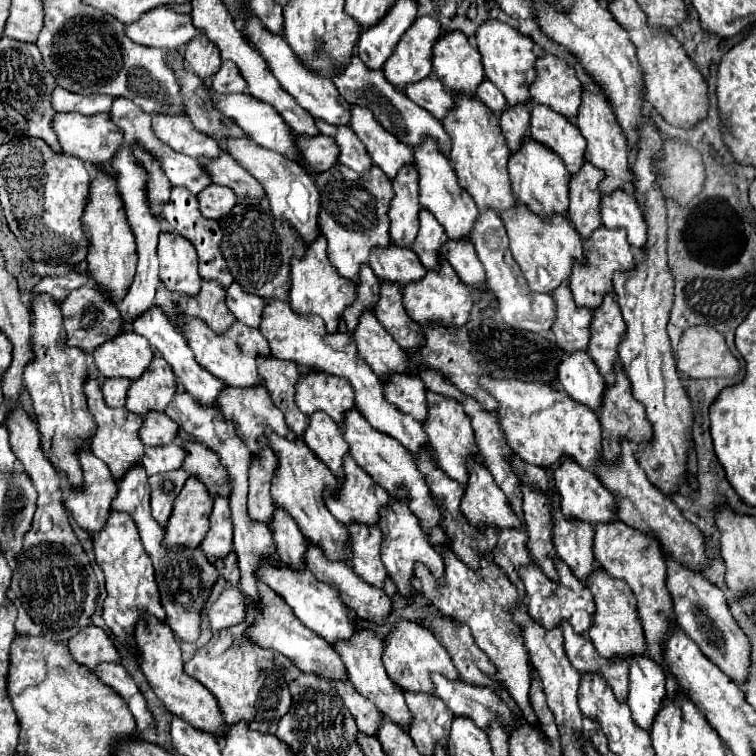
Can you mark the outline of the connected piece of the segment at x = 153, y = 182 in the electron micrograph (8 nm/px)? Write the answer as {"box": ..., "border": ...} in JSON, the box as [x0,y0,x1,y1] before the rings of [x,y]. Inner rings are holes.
{"box":[132,146,170,218],"border":[[[132,146],[132,156],[136,158],[136,162],[146,170],[148,174],[148,182],[146,182],[146,198],[150,204],[150,210],[154,212],[154,216],[160,218],[162,214],[162,202],[170,200],[170,180],[166,178],[162,166],[158,164],[156,158],[150,156],[148,150],[144,150],[142,146]]]}

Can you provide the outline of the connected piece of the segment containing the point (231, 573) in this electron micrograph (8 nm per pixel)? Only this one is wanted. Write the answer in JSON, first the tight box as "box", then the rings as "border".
{"box":[214,552,240,586],"border":[[[232,552],[228,558],[220,560],[220,562],[214,562],[216,568],[220,570],[220,576],[230,582],[232,586],[238,586],[240,584],[240,570],[238,570],[238,560],[236,560],[236,554]]]}

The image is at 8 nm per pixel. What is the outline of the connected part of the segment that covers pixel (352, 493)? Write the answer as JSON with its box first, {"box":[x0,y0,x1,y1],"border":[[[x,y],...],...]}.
{"box":[326,458,392,526],"border":[[[344,458],[346,480],[340,482],[336,496],[326,496],[326,506],[342,522],[358,522],[366,526],[376,526],[384,506],[392,502],[390,494],[382,486],[374,486],[374,480],[366,470],[362,470],[354,458]]]}

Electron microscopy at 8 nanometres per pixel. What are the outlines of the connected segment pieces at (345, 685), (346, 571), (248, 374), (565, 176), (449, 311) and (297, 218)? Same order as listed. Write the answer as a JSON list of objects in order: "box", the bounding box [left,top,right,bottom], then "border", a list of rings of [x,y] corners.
[{"box":[334,682,384,736],"border":[[[334,682],[338,694],[344,698],[348,710],[352,712],[352,716],[356,718],[358,724],[358,732],[362,734],[370,734],[376,736],[378,732],[378,722],[384,718],[380,714],[380,710],[366,698],[362,698],[362,694],[358,694],[354,690],[354,686],[350,686],[350,682]]]},{"box":[306,546,392,624],"border":[[[308,546],[306,566],[308,566],[308,570],[310,570],[318,580],[322,580],[322,582],[326,582],[326,584],[330,584],[332,588],[338,590],[338,594],[342,596],[342,600],[346,602],[346,606],[348,606],[350,610],[354,610],[356,618],[382,624],[382,622],[388,618],[388,614],[392,612],[392,600],[386,596],[384,590],[374,588],[374,586],[362,582],[362,578],[358,578],[358,576],[354,574],[354,570],[348,568],[344,562],[332,562],[332,560],[328,560],[318,546]]]},{"box":[180,314,270,388],"border":[[[180,314],[180,316],[184,318],[182,330],[186,330],[188,346],[196,354],[196,360],[198,360],[200,366],[204,366],[210,374],[214,374],[216,378],[220,378],[228,386],[236,386],[236,388],[264,386],[264,378],[260,378],[256,360],[268,358],[270,346],[268,346],[266,338],[262,336],[260,330],[252,330],[242,322],[236,322],[228,332],[218,336],[212,330],[208,330],[208,326],[202,320],[192,318],[192,316],[184,316],[184,314]]]},{"box":[508,140,570,218],"border":[[[526,140],[522,144],[522,148],[510,156],[508,172],[510,172],[512,190],[514,190],[514,196],[516,196],[518,204],[530,206],[530,210],[534,214],[538,214],[540,218],[552,218],[556,214],[566,216],[566,212],[568,212],[570,172],[566,170],[566,166],[558,158],[558,154],[554,154],[552,150],[548,150],[540,142]]]},{"box":[404,258,474,328],"border":[[[444,258],[440,260],[438,272],[428,270],[428,274],[420,282],[412,282],[404,288],[404,308],[410,314],[410,318],[420,326],[426,326],[426,322],[438,322],[438,326],[450,328],[464,326],[470,320],[472,306],[474,306],[472,292],[466,290],[458,274],[454,274],[454,268]]]},{"box":[226,138,322,242],"border":[[[228,138],[226,146],[228,146],[228,154],[234,156],[264,186],[270,202],[270,210],[274,216],[286,218],[286,222],[294,226],[294,230],[304,238],[304,242],[312,242],[314,236],[318,238],[318,234],[322,234],[318,224],[322,198],[318,188],[314,186],[314,180],[300,164],[288,162],[284,156],[258,146],[252,138]]]}]

